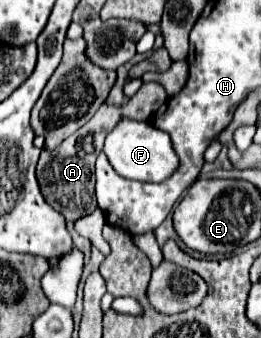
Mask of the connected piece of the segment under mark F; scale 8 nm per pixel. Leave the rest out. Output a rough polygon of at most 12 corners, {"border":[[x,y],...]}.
{"border":[[123,119],[105,139],[113,169],[165,181],[177,153],[165,131]]}

